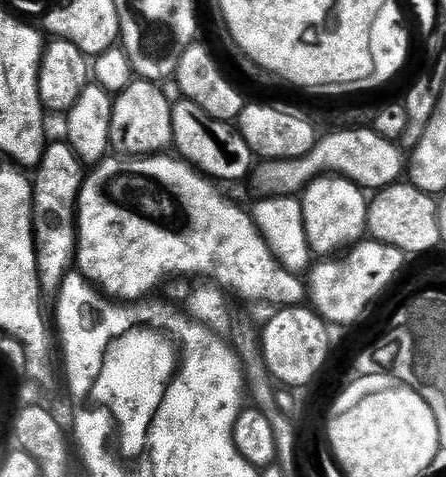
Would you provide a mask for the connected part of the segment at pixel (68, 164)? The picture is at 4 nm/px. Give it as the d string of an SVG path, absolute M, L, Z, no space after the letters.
M66 140L52 141L34 171L35 247L39 264L39 280L44 287L58 288L65 280L65 276L72 273L75 252L79 249L79 228L77 225L79 221L79 193L83 191L84 177L85 163L80 160L74 147Z

